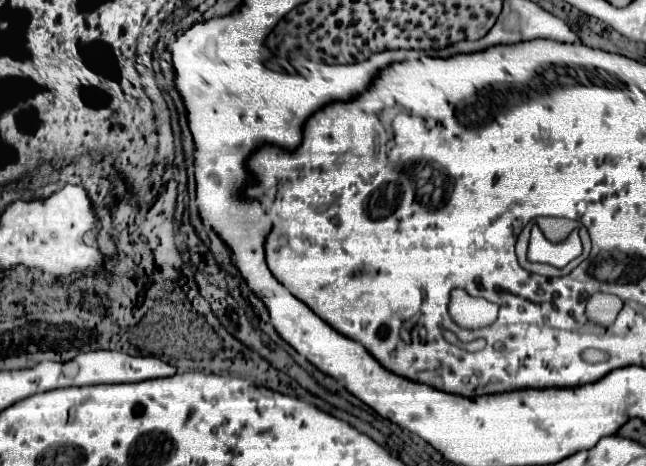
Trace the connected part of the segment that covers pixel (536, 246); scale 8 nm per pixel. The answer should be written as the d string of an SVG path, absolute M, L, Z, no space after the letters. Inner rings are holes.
M536 227L532 233L532 241L528 247L528 259L538 263L548 263L556 267L564 267L568 261L576 259L582 253L582 245L578 233L572 233L564 243L550 243Z

